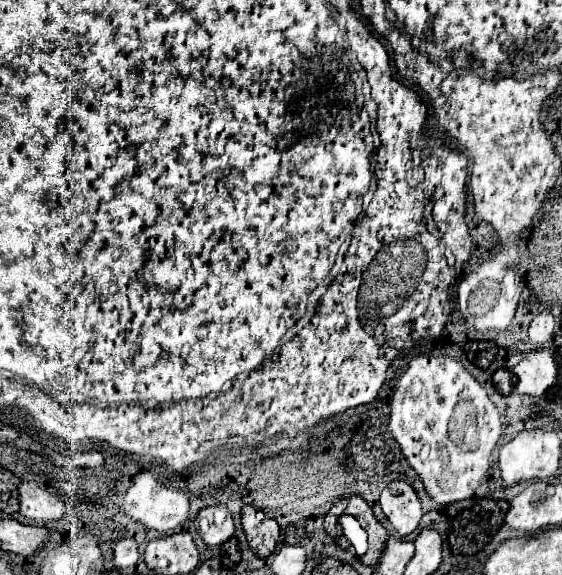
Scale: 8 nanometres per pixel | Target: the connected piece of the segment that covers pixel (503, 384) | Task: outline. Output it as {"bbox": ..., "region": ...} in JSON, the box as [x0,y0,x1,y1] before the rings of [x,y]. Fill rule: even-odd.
{"bbox":[492,367,516,395],"region":[[[500,367],[500,369],[492,375],[492,383],[494,383],[494,387],[496,387],[502,395],[508,395],[508,393],[516,387],[516,375],[514,375],[512,369],[508,369],[508,367]]]}

